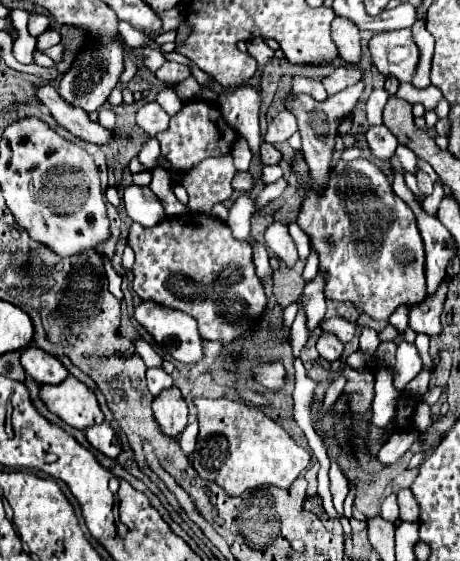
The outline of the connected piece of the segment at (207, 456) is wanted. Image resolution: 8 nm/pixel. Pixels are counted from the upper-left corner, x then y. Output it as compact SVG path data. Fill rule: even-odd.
M200 396L194 398L194 406L198 412L196 418L200 424L200 434L198 434L196 450L192 454L192 466L200 478L216 482L218 486L224 488L228 496L240 496L242 492L264 486L264 484L288 488L300 476L300 472L304 472L310 466L308 450L296 446L294 440L286 434L286 430L278 426L274 420L270 420L262 410L238 400L228 400L228 398L208 400Z

